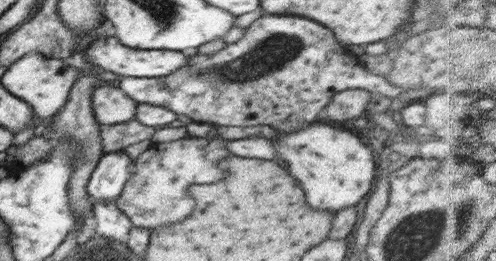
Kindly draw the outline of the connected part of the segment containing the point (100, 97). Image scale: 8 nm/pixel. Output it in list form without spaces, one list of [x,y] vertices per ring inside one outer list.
[[[97,87],[92,94],[91,104],[101,128],[126,123],[136,113],[136,103],[118,87]]]

